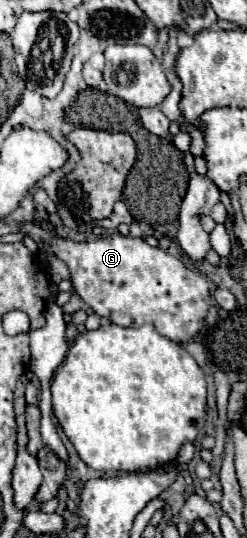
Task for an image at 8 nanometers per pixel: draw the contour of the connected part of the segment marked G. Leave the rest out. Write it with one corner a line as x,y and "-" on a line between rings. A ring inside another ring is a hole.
21,224
21,234
45,244
47,250
69,266
73,290
97,316
105,316
117,326
133,328
149,322
161,336
181,344
201,334
211,304
209,282
179,256
173,256
159,246
149,246
143,238
121,236
117,232
89,242
73,242
55,236
37,224

